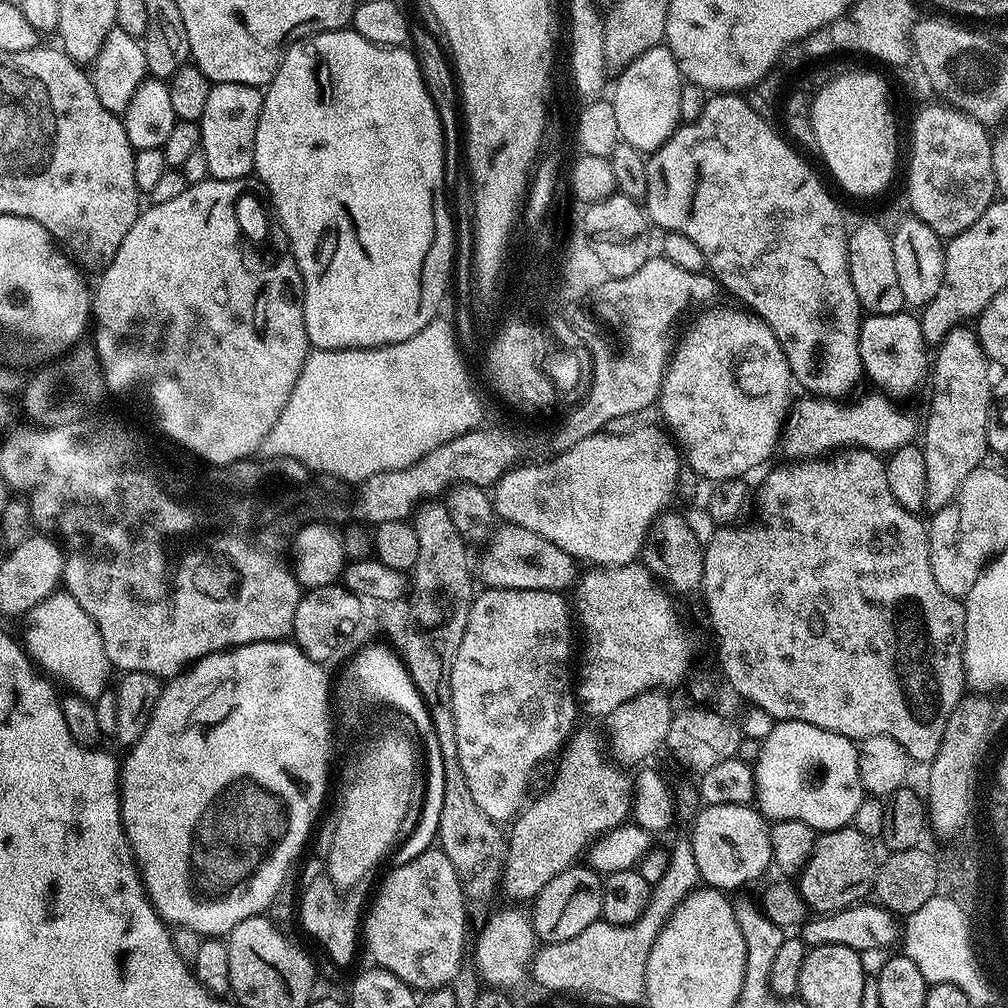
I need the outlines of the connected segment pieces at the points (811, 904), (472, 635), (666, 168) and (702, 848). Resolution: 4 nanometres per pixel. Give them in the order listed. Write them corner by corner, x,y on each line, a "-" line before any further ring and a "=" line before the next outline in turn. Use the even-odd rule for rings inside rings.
854,827
839,828
833,832
822,832
815,837
813,850
798,872
800,899
813,913
823,914
841,911
858,905
864,896
873,891
876,882
877,861
872,861
868,849
869,837
858,834
=
485,587
483,591
477,591
472,597
470,618
466,618
466,630
462,634
462,643
458,645
458,654
454,654
454,662
450,666
450,702
454,706
454,726
458,733
458,762
462,766
462,774
466,774
470,794
474,794
474,802
478,802
478,810
482,810
482,814
486,814
491,820
511,822
519,816
520,809
529,799
528,787
532,784
532,775
535,774
536,767
543,760
550,759
549,761
551,761
563,749
578,724
576,721
578,701
574,691
574,664
572,668
574,612
570,604
564,601
565,597
558,592
489,587
=
712,94
705,99
702,114
698,118
681,123
661,148
647,157
646,166
646,194
642,201
643,207
648,213
648,219
668,234
679,234
690,238
708,263
707,271
714,277
725,293
729,292
736,300
741,300
743,307
749,313
755,314
770,326
774,338
782,346
782,350
788,359
788,365
792,371
793,381
800,384
808,394
817,394
829,398
842,398
864,376
862,358
858,354
858,334
860,333
860,321
862,309
858,302
858,294
854,294
854,282
850,282
850,266
848,265
848,233
844,228
844,212
836,205
834,197
828,193
828,188
816,177
816,172
795,152
797,149
779,131
768,125
769,121
759,116
748,105
747,99
740,94
=
704,804
692,824
690,843
698,874
707,887
729,890
752,884
767,868
773,867
769,821
755,807

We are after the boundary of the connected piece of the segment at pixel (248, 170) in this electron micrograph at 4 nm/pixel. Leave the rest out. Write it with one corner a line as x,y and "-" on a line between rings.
212,84
206,108
198,121
200,148
206,154
208,175
214,180
244,180
253,175
254,142
264,92
250,84

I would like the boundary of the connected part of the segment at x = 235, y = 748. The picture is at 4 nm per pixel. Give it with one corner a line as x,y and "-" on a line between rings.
287,639
263,640
203,656
161,687
158,706
142,738
127,749
128,757
122,760
120,813
144,878
144,888
156,912
169,925
190,928
204,938
220,938
232,932
238,922
267,913
283,879
290,875
291,868
288,867
303,850
312,832
312,823
324,804
324,795
328,792
328,763
332,760
332,708
328,705
330,684
328,688
328,676
324,672
327,672
325,665
309,658
295,642

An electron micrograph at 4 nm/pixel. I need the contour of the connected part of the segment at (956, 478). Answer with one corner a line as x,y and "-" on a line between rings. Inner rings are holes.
961,326
955,328
945,340
935,349
934,352
934,367
930,372
930,384
932,380
932,409
928,412
928,421
923,421
922,424
922,447
924,449
924,457
926,458
926,502
925,509
929,513
935,514
938,510
945,508
954,497
958,494
958,486
962,486
962,482
966,479
966,474
970,474
970,470
981,467
985,463
984,456
989,455
988,439
986,438
986,426
988,419
992,417
992,390
994,387
994,376
988,373
990,369
990,361
986,353
982,350
980,339
976,337
975,331
971,327

